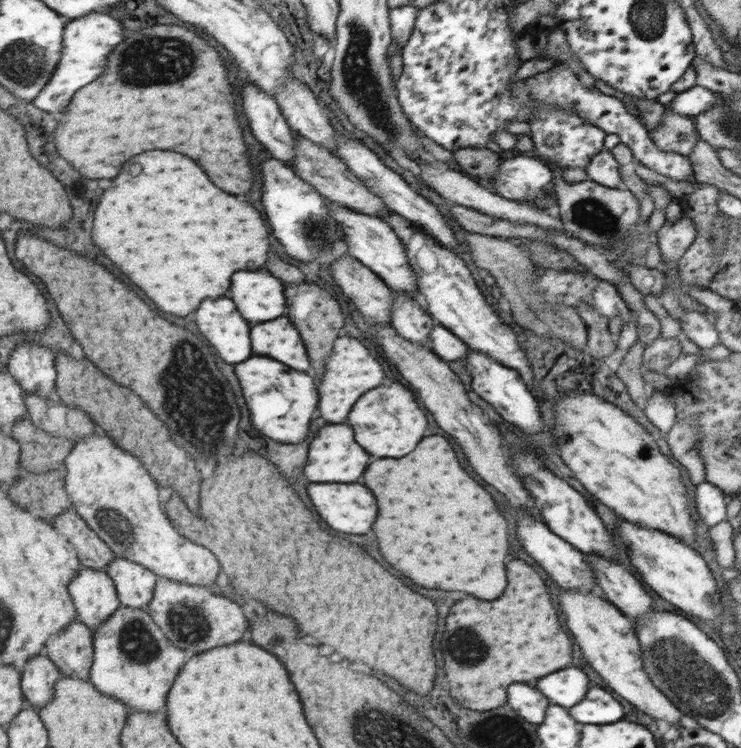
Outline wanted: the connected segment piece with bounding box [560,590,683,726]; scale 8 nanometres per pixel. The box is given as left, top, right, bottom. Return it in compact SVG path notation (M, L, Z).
M560 590L560 608L566 614L568 628L576 642L580 644L584 658L590 666L606 680L606 684L618 692L622 698L632 702L644 714L666 720L670 724L680 724L683 712L672 703L671 699L648 678L646 661L643 659L642 644L640 644L638 630L634 620L626 616L621 609L611 602L592 592L566 592Z

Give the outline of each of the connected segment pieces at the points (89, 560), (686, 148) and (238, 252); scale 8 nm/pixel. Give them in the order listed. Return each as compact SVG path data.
M74 507L55 519L55 527L80 551L84 566L107 571L117 554Z
M664 105L664 112L666 112L666 115L660 122L660 126L650 130L651 139L663 152L679 153L681 156L689 157L689 153L694 149L694 146L701 142L695 124L688 116L672 112L669 105Z
M152 150L152 152L144 152L140 156L136 156L136 162L140 164L134 164L130 168L126 168L120 178L116 180L116 188L108 190L102 198L102 204L98 208L98 214L96 214L96 242L108 252L110 258L114 258L114 262L136 282L140 284L148 294L150 298L166 312L176 312L180 316L188 316L192 312L196 312L206 298L220 298L224 296L226 292L230 292L232 288L232 278L236 272L240 270L256 270L256 268L262 268L268 260L270 260L270 250L272 250L272 240L270 240L270 230L268 230L268 224L264 220L264 216L260 214L258 208L254 208L250 202L242 202L238 196L222 190L220 186L216 186L210 176L206 174L206 170L190 156L186 154L180 154L180 152L168 152L168 150Z

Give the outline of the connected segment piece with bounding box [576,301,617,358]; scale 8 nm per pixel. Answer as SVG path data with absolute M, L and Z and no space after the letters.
M586 301L580 303L580 306L576 309L578 316L582 318L589 328L586 349L591 352L594 358L612 354L617 348L617 343L614 342L611 332L608 331L608 319L600 315L600 313Z

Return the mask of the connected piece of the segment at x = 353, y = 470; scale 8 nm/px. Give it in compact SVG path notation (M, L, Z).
M332 424L332 426L322 428L316 434L306 474L314 482L344 482L344 484L350 484L350 482L358 482L358 478L362 478L368 464L370 464L370 454L354 440L352 426Z

